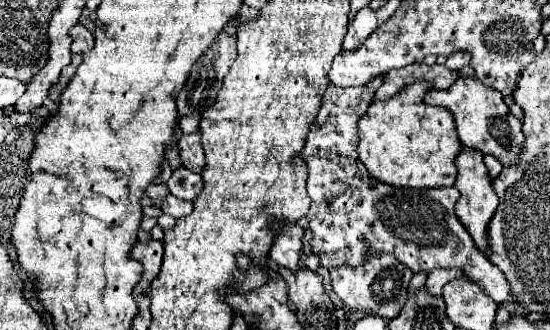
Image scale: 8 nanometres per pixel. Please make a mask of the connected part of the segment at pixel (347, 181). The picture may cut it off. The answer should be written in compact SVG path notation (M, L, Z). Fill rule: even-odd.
M376 78L358 88L338 88L330 84L310 124L302 154L308 164L308 196L312 198L312 206L306 218L314 234L314 254L328 270L360 266L372 254L380 252L394 254L414 274L436 268L460 268L464 276L480 284L494 302L512 302L504 274L478 250L468 230L456 218L454 206L460 194L454 186L430 190L394 188L366 174L356 154L358 118L368 110L380 82L382 78Z

